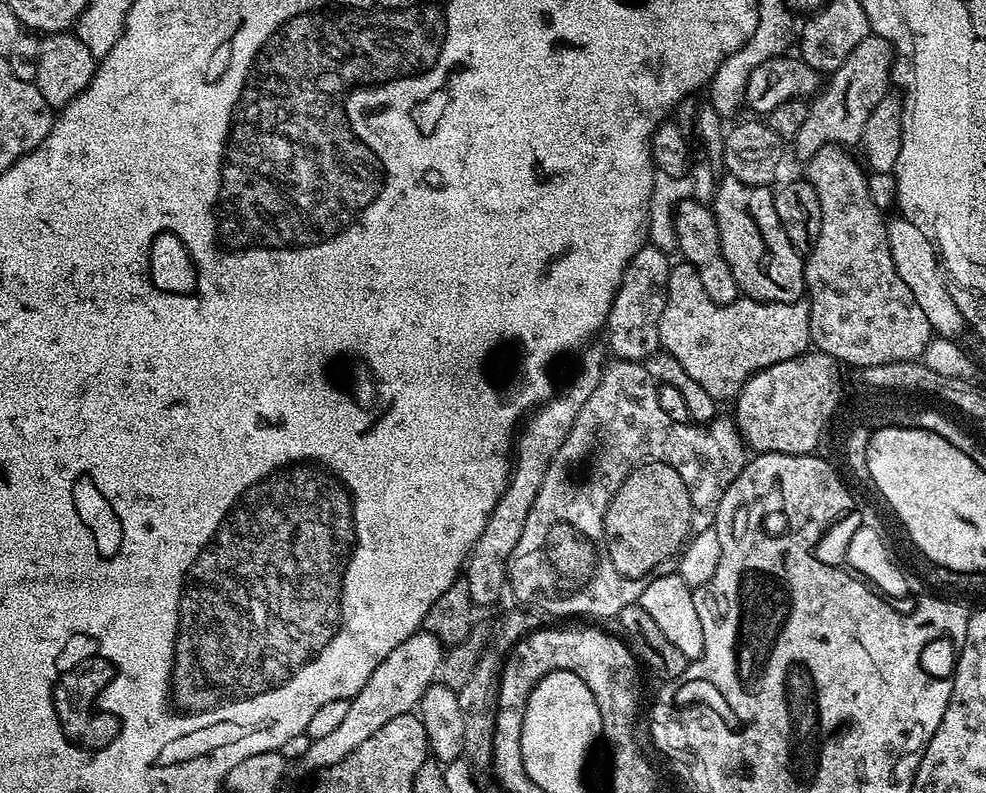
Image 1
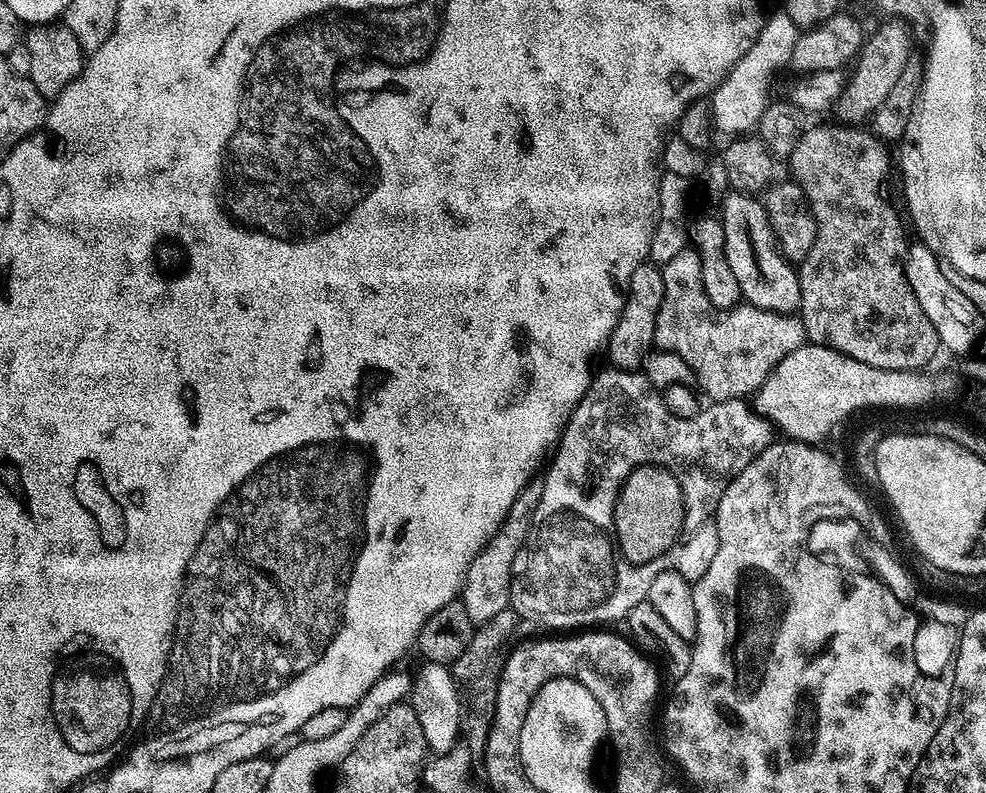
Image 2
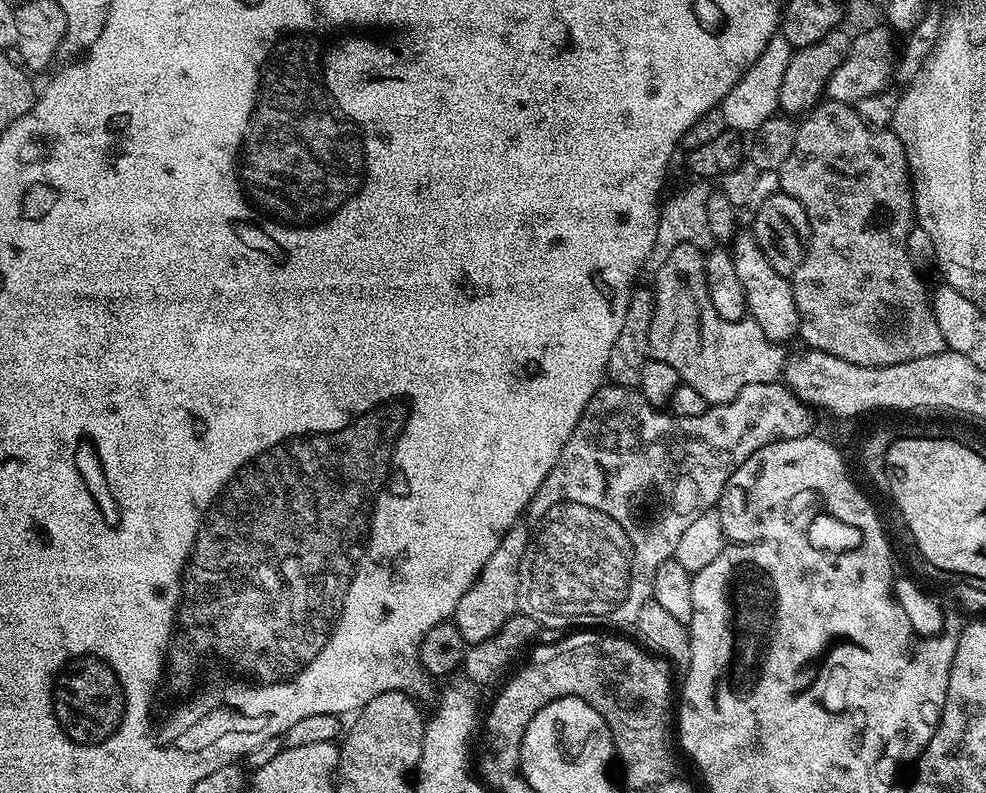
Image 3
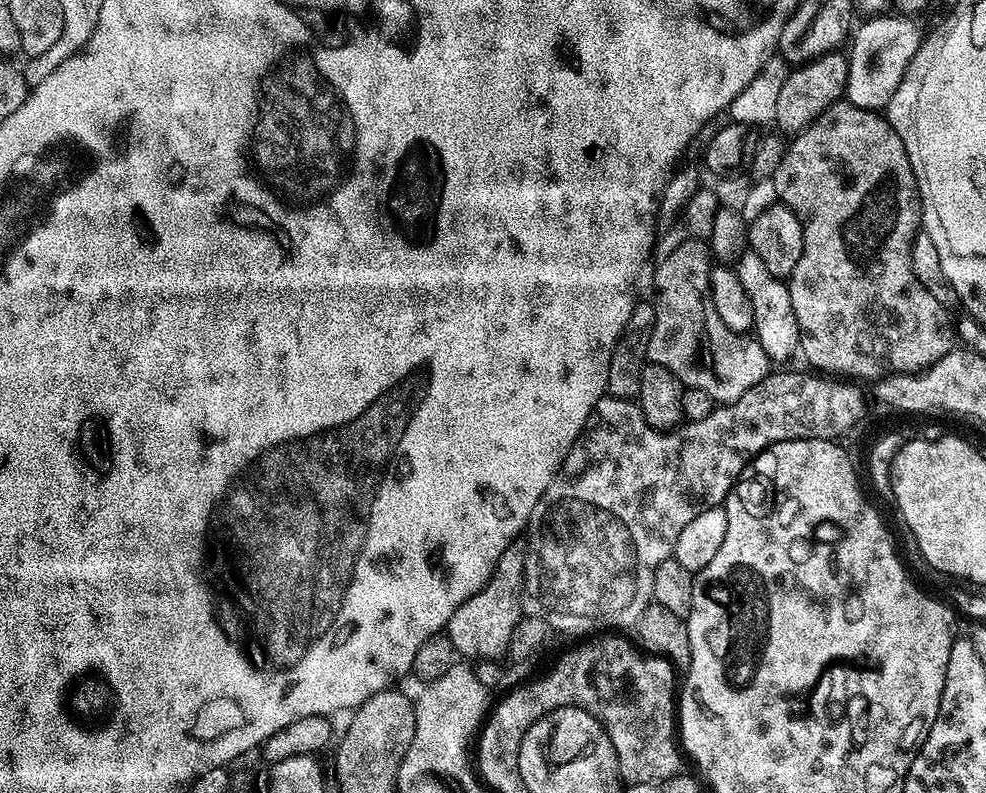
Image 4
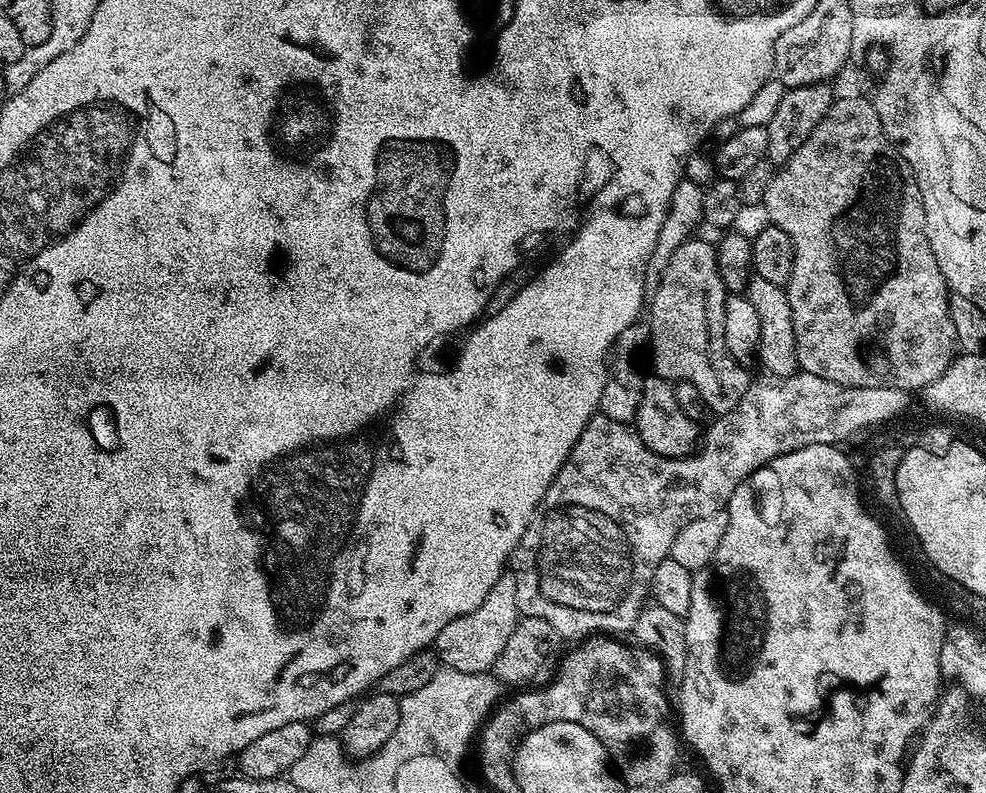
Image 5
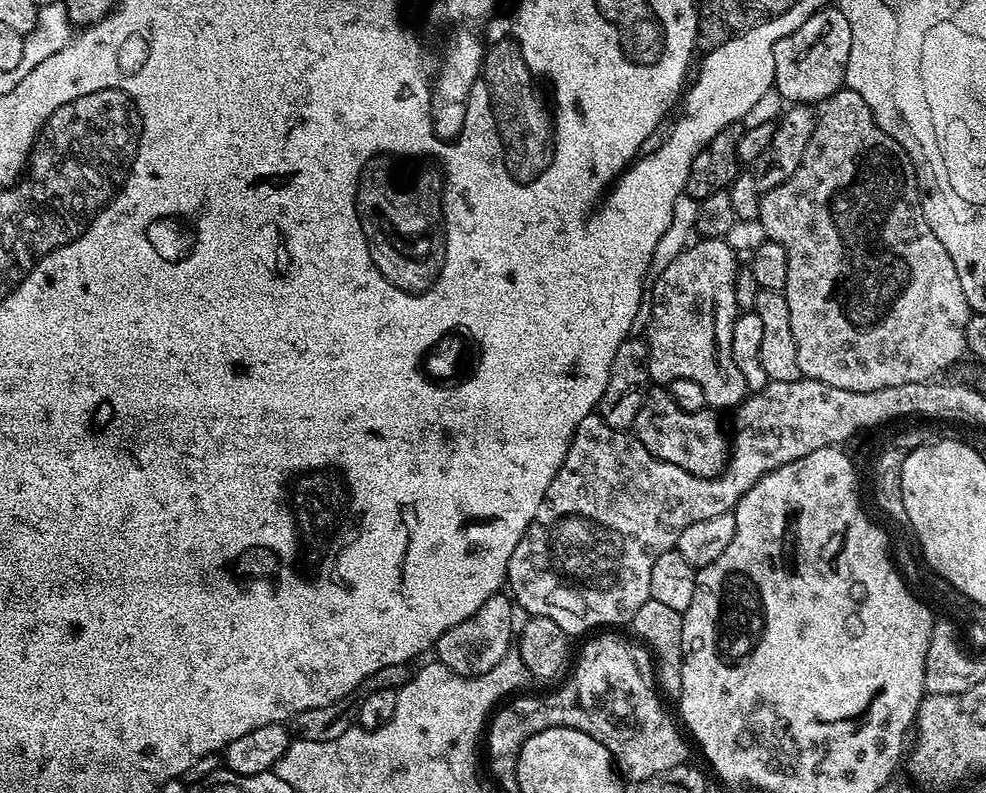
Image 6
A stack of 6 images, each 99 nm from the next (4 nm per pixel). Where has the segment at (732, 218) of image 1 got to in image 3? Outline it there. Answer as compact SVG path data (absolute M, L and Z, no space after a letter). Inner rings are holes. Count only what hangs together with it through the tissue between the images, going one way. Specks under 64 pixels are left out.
M750 230L737 231L730 241L730 251L734 258L734 271L742 281L742 290L746 290L748 316L758 322L758 326L762 326L762 334L766 334L766 338L777 342L795 341L800 334L800 315L794 302L791 279L778 274L778 270L770 266L766 254L762 254L762 246L758 246Z

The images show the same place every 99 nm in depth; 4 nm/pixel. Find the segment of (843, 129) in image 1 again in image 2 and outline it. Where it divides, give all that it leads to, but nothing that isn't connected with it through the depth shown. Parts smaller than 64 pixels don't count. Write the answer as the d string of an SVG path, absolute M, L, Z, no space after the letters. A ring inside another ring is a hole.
M888 18L885 24L877 26L861 44L859 53L854 61L854 67L847 77L844 90L834 105L839 119L849 126L859 125L867 121L885 101L886 94L897 84L905 69L906 60L914 50L912 32L907 23L899 18ZM856 68L856 69L855 69ZM865 119L865 120L864 120ZM864 120L864 121L860 121Z

